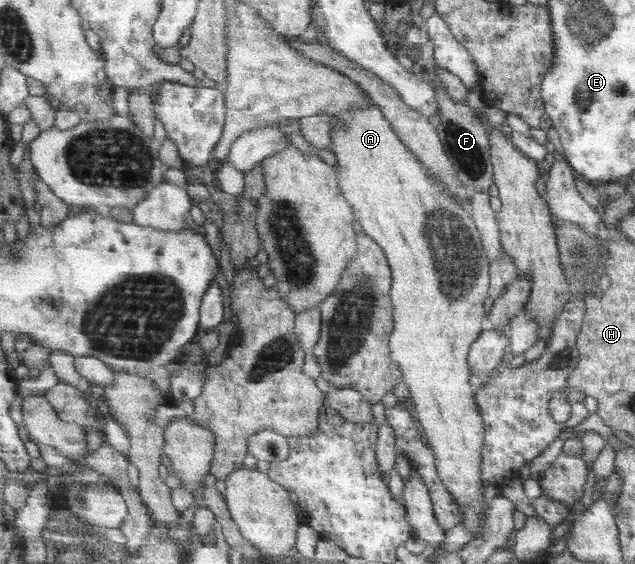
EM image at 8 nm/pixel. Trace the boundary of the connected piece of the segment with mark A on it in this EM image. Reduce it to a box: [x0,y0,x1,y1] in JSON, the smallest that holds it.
[333,96,488,539]

